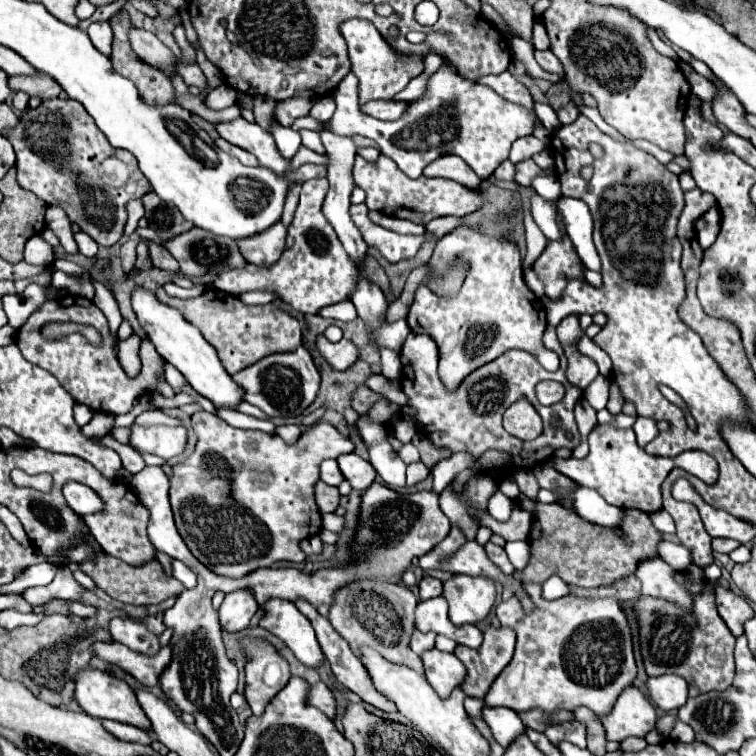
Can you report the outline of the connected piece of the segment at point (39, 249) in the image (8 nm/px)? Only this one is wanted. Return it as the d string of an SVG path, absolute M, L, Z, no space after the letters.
M36 234L36 236L32 236L32 240L26 242L24 262L34 264L34 266L48 266L54 262L54 250L50 244L44 242L44 238L40 234Z

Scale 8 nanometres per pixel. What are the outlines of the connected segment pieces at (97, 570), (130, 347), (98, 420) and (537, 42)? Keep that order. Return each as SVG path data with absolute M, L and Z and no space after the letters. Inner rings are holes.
M96 554L96 558L88 560L88 562L80 562L80 570L90 576L94 580L94 584L104 590L110 598L120 600L124 604L134 604L134 606L144 606L144 604L160 604L164 600L168 600L170 596L178 596L184 586L180 582L176 582L176 578L166 576L166 572L162 570L162 564L158 560L152 560L148 564L142 566L130 566L126 562L122 562L120 558L114 558L110 554Z
M132 334L128 340L120 342L118 346L118 358L126 370L128 377L133 378L140 372L140 356L138 356L138 348L140 340L136 334Z
M98 411L95 412L91 421L82 426L82 434L88 438L101 438L109 433L114 426L115 416L105 415L106 413Z
M536 20L534 28L532 28L532 46L536 50L546 50L548 48L548 34L546 34L544 24L540 20Z

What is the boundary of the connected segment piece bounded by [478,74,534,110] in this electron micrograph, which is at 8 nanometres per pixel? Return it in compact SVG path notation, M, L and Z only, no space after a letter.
M500 74L500 76L480 76L478 78L480 84L492 88L496 94L500 94L502 98L514 102L514 104L520 104L528 110L532 110L534 102L532 102L532 96L530 92L512 76L512 74Z

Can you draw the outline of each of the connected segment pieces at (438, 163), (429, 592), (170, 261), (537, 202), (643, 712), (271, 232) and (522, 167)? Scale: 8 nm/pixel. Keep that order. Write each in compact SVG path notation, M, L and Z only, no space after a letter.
M440 156L438 160L434 160L426 170L424 176L444 176L450 180L456 180L462 186L468 188L476 188L480 186L480 178L474 174L474 170L458 156Z
M422 578L420 584L418 584L418 598L424 602L424 600L430 600L430 598L436 598L442 594L442 582L436 580L436 578Z
M146 242L150 246L150 258L152 258L152 264L160 270L168 270L168 272L178 272L178 262L172 258L172 254L168 254L168 250L160 244L154 244L154 242Z
M532 194L530 196L530 212L534 222L538 224L538 228L544 232L544 236L548 240L562 240L564 234L558 228L558 212L556 212L556 202L550 202L546 198L542 198L540 194Z
M636 686L624 688L610 714L598 716L606 730L606 740L616 742L622 742L628 736L644 738L656 726L656 718L654 704Z
M276 222L276 226L270 226L268 230L264 230L264 234L242 238L240 242L236 242L236 246L240 248L240 254L244 254L246 262L252 262L256 266L270 266L284 252L284 240L286 226L282 222Z
M528 158L528 160L522 160L522 162L516 164L516 176L514 176L514 180L516 180L518 184L522 184L522 186L530 186L530 182L532 182L538 174L540 174L540 176L548 176L548 174L554 174L554 172L552 172L552 170L542 172L542 170L536 166L536 162L534 162L532 158Z

